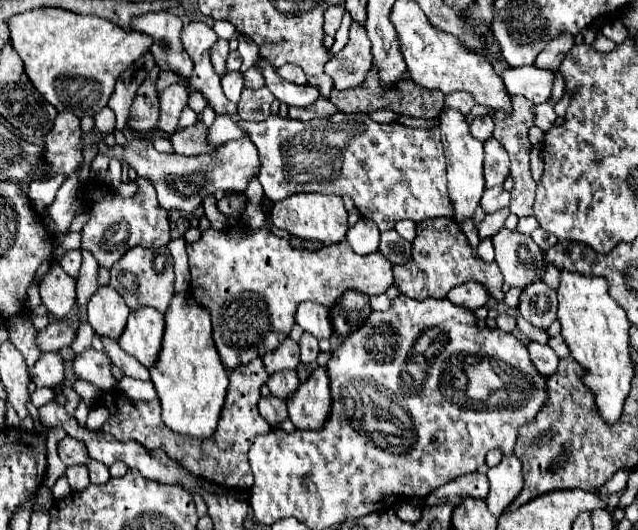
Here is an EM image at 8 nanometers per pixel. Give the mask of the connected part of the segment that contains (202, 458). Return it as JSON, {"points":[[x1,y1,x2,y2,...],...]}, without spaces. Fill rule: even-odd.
{"points":[[261,357,229,373,227,397,225,397,219,427,213,439,203,441,203,439,193,439,193,437,173,433,171,429,165,427,165,423,161,423,161,403,157,403,157,399,155,401,133,401,133,399,127,399,119,389,103,393,99,399,99,403,103,403,109,409,109,419,105,421,101,431,113,435,117,441,123,441,123,443,135,441,147,449,161,449,169,455,169,459,175,459,191,475,207,479,229,491,245,493,253,485,251,467,247,463,247,451,251,447,251,439,271,431,269,423,257,411,257,403,261,397,259,389,263,383,267,383,267,379,269,375,263,367]]}

